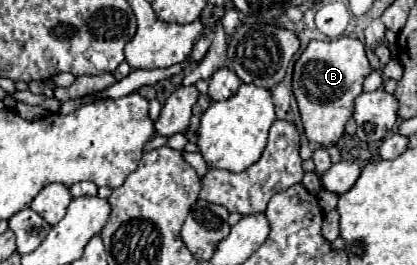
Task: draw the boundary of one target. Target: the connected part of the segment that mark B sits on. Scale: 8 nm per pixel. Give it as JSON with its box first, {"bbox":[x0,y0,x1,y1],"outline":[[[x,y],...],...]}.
{"bbox":[293,37,371,147],"outline":[[[353,37],[311,41],[293,69],[293,95],[309,143],[333,147],[345,135],[345,123],[353,115],[353,99],[363,91],[363,79],[371,73],[365,45]]]}

